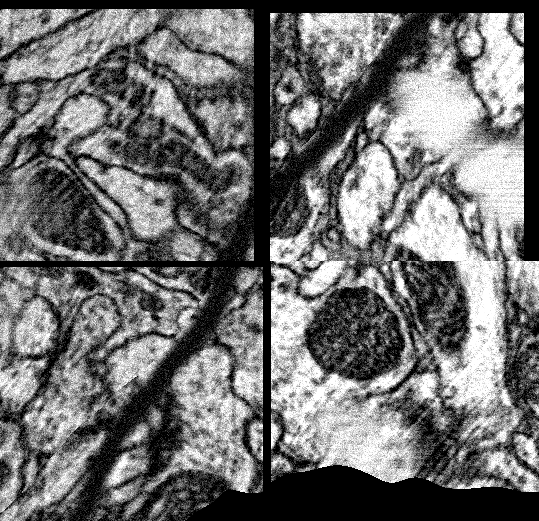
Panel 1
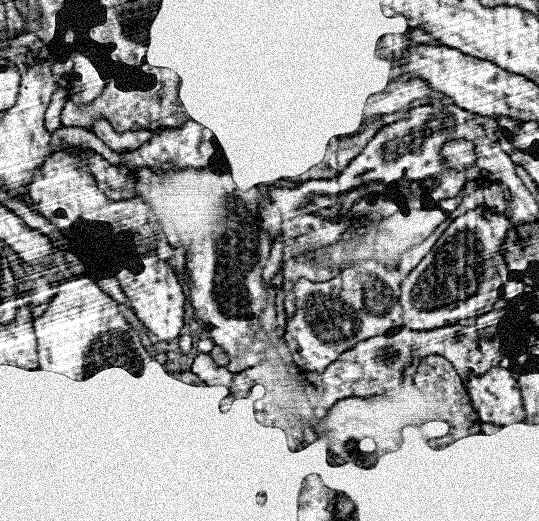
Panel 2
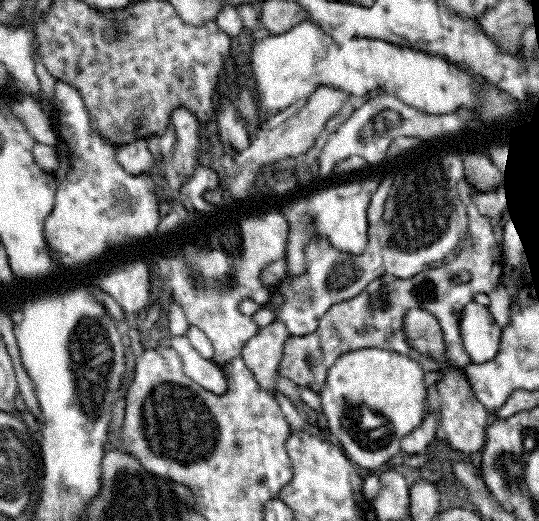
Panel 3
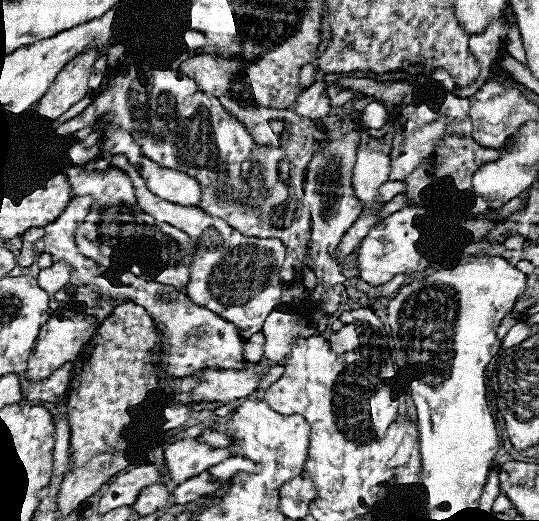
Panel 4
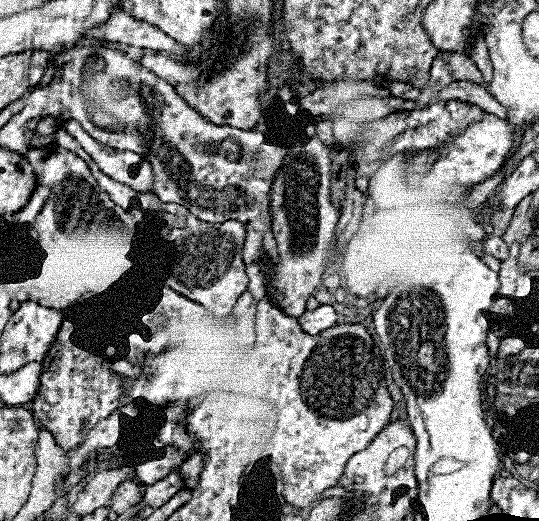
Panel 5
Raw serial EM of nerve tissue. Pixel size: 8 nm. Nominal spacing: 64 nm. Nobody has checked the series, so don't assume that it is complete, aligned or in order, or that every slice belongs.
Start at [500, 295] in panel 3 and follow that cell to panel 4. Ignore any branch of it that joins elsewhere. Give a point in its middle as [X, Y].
[52, 279]

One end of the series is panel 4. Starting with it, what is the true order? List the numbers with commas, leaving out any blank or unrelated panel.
4, 5, 2, 1, 3

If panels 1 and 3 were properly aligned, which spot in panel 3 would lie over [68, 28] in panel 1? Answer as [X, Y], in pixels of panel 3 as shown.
[424, 58]

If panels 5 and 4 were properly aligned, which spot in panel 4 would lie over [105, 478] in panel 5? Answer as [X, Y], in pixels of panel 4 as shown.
[128, 478]

